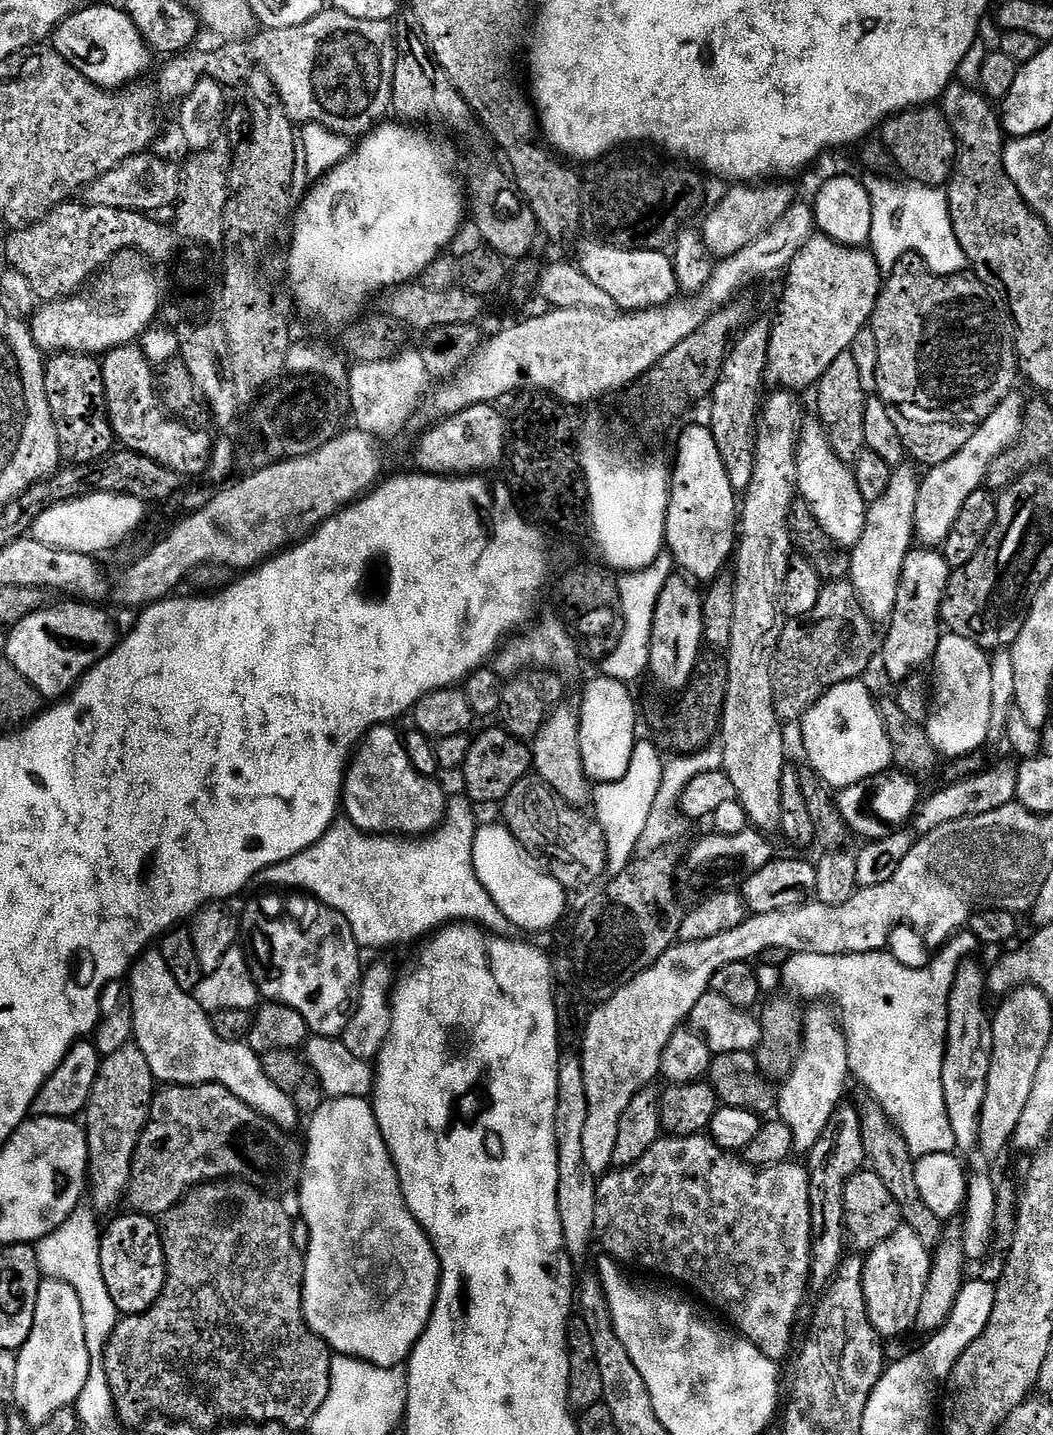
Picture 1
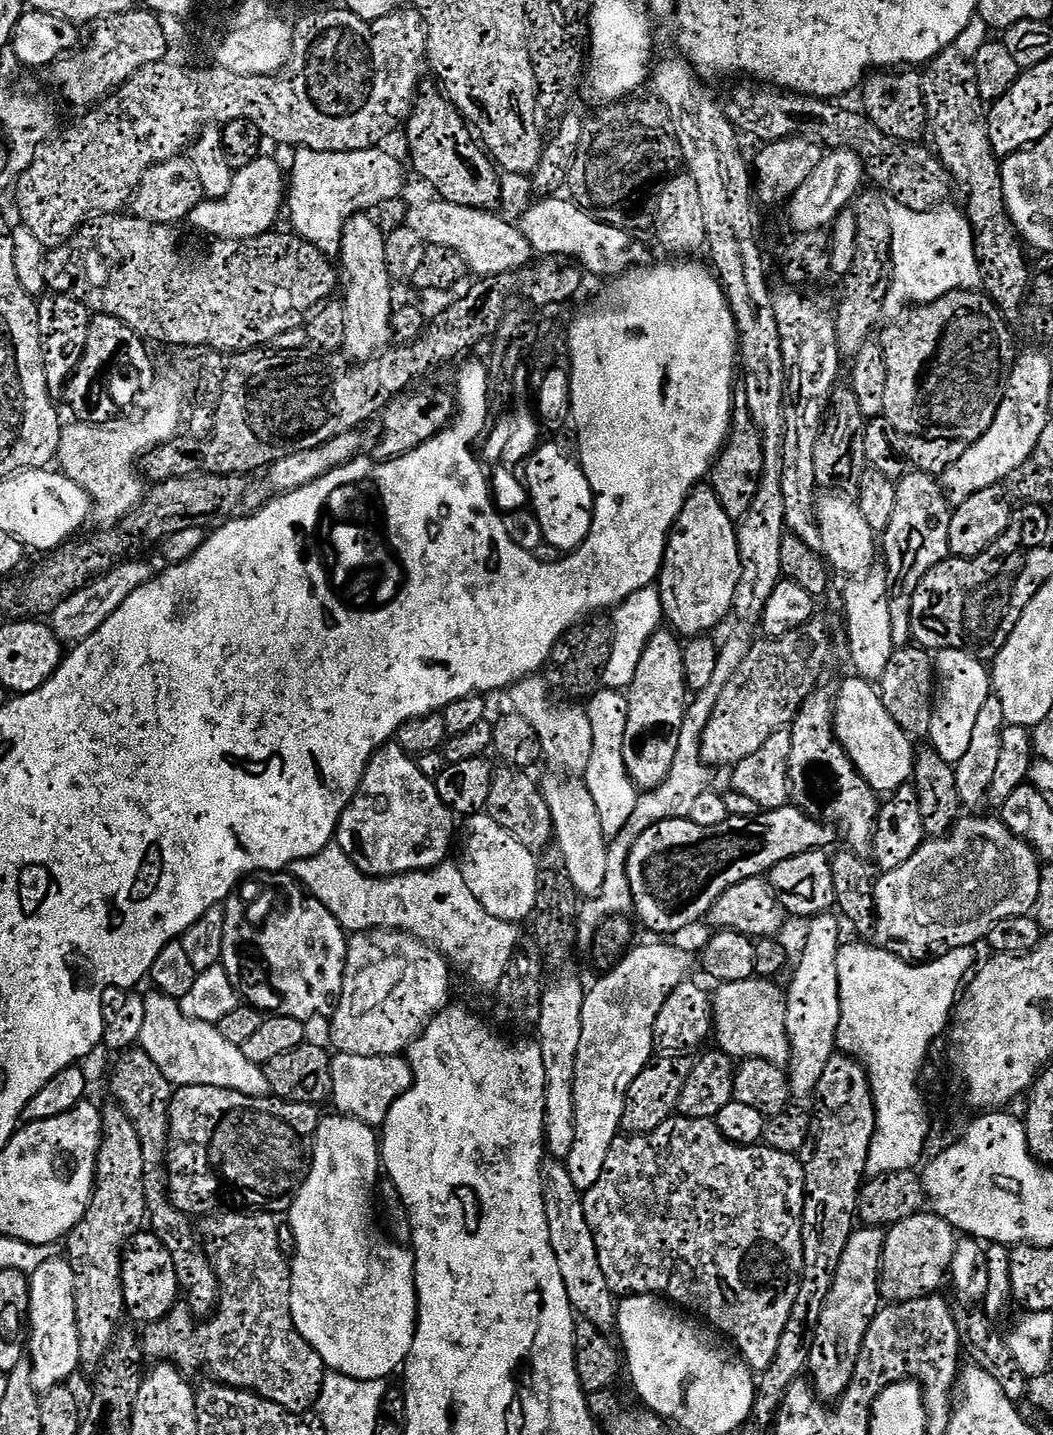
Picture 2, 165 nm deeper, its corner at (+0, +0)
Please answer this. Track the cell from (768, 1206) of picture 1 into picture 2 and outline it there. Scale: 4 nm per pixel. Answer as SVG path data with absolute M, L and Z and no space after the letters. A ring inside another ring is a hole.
M679 1114L673 1115L671 1120L662 1122L662 1126L654 1129L653 1132L632 1134L627 1138L616 1139L612 1143L610 1154L606 1154L606 1166L602 1170L602 1178L598 1178L598 1182L594 1182L594 1186L582 1196L586 1223L594 1234L598 1262L602 1266L602 1274L606 1274L606 1282L610 1290L620 1298L625 1296L667 1298L681 1309L707 1321L721 1337L731 1341L735 1351L748 1363L753 1373L763 1374L778 1354L778 1342L782 1342L782 1330L786 1330L786 1322L790 1322L790 1314L798 1298L800 1282L804 1278L802 1234L806 1203L804 1183L806 1168L803 1163L799 1164L796 1160L799 1159L793 1153L779 1152L767 1146L743 1148L740 1144L732 1144L717 1130L713 1121L691 1120Z

